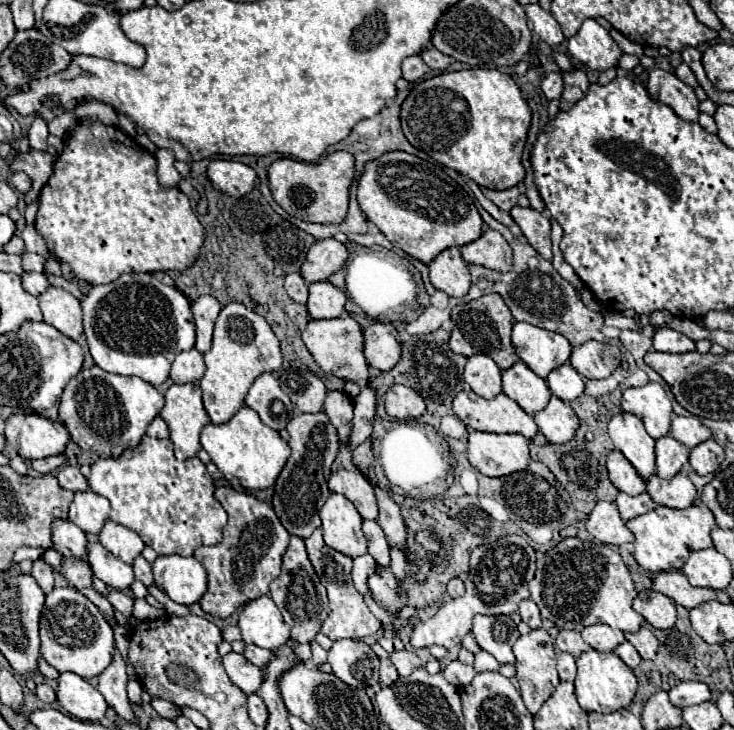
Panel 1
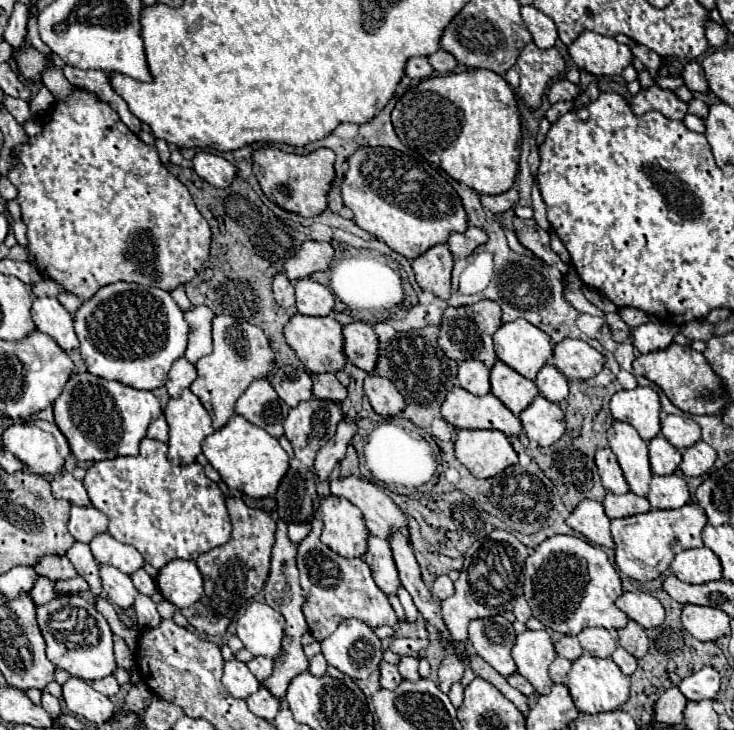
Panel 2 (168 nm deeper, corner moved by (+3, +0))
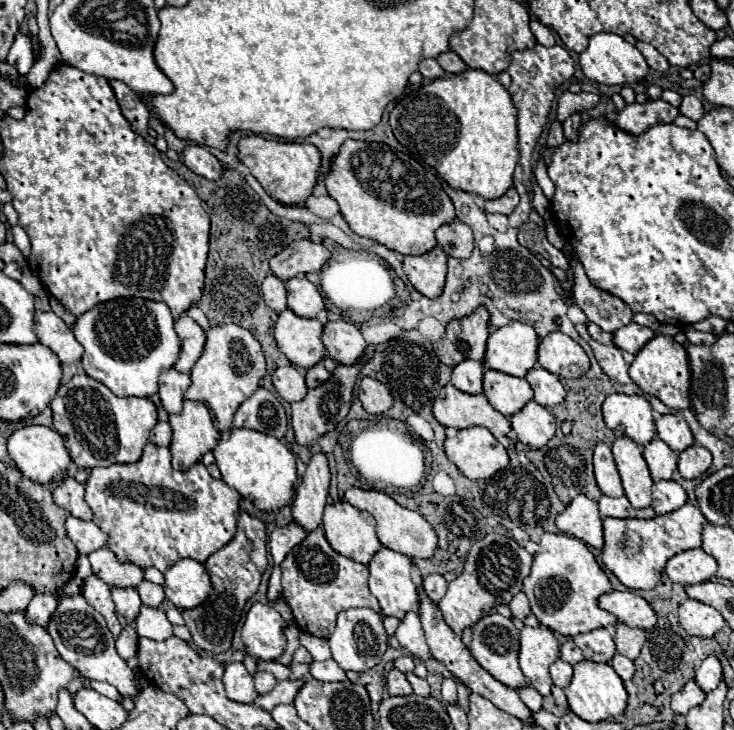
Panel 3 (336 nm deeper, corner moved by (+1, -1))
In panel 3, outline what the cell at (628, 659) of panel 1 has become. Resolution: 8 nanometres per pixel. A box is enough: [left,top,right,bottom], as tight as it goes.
[610,654,634,680]

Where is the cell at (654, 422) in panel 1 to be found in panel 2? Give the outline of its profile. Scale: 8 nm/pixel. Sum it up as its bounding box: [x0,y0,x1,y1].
[610,387,660,441]

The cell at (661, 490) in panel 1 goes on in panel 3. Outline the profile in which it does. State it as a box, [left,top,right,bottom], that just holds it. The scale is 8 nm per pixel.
[652,480,686,516]

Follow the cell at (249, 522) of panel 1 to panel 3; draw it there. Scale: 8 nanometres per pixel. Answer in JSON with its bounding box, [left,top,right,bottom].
[182,512,268,654]

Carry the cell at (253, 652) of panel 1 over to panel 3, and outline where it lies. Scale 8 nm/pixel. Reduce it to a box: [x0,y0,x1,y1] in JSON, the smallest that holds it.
[254,672,276,696]

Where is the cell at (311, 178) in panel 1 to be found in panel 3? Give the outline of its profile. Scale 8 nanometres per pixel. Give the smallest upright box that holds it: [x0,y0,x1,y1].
[238,136,320,204]

